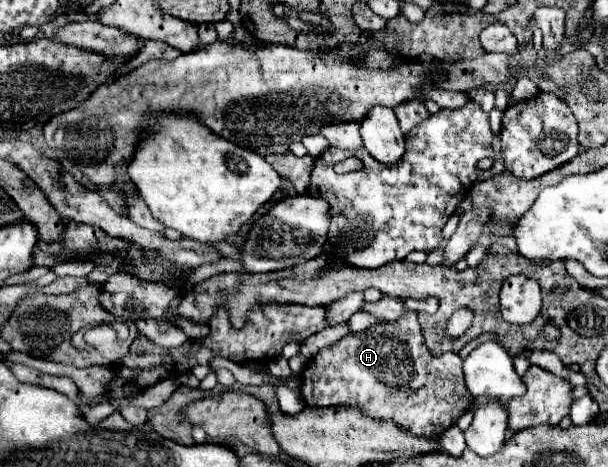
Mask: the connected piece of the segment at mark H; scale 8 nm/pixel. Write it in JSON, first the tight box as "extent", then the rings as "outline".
{"extent":[300,312,474,438],"outline":[[[408,312],[394,322],[376,324],[362,334],[346,336],[336,344],[322,348],[314,358],[310,358],[306,370],[302,372],[300,392],[306,406],[360,406],[360,410],[364,410],[370,418],[392,420],[402,430],[422,438],[440,438],[440,434],[454,426],[474,402],[464,386],[462,358],[452,352],[440,358],[432,356],[424,342],[416,312]]]}

